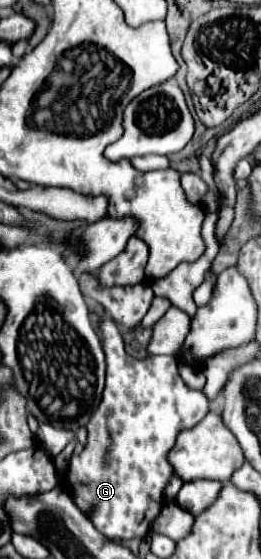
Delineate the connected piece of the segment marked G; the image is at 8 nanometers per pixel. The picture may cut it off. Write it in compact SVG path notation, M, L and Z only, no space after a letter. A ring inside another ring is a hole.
M100 304L94 306L96 316L100 318L100 332L104 340L106 352L106 388L104 398L96 412L92 414L88 428L88 444L84 452L72 456L70 472L66 484L70 484L72 498L80 510L92 508L90 520L100 534L110 540L130 540L130 538L144 538L154 518L160 514L164 506L164 490L174 476L174 468L168 460L168 452L176 444L176 436L182 430L194 428L210 410L208 398L200 390L192 390L184 384L178 372L176 356L148 356L148 360L136 360L126 354L122 336L114 320L110 320Z

